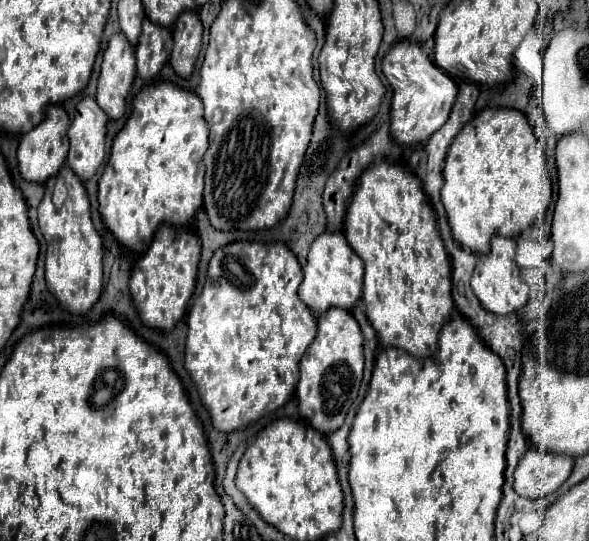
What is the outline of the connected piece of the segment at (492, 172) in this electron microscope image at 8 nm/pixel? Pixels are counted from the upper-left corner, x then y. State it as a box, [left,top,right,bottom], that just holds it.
[442,108,552,252]

